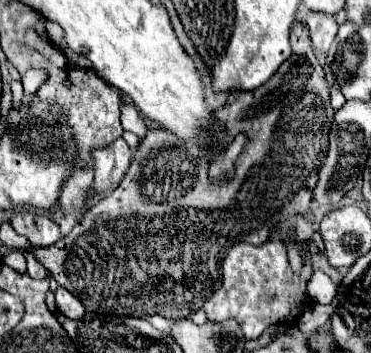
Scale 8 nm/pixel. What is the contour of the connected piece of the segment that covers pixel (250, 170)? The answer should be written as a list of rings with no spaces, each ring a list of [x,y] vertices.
[[[296,23],[296,27],[294,27],[294,31],[290,35],[290,43],[292,43],[292,55],[280,65],[280,69],[276,71],[276,75],[270,81],[266,81],[262,87],[258,87],[254,91],[232,91],[228,95],[226,105],[214,111],[212,119],[214,121],[222,121],[226,125],[226,137],[224,137],[226,143],[230,143],[238,133],[244,133],[246,139],[248,139],[244,149],[242,149],[242,153],[240,153],[240,157],[236,159],[236,171],[232,173],[232,177],[222,177],[222,179],[216,179],[216,181],[212,181],[208,177],[208,163],[206,163],[206,159],[208,159],[208,143],[214,143],[212,135],[202,133],[200,139],[192,141],[192,145],[186,145],[186,141],[182,143],[178,139],[178,135],[170,137],[170,133],[166,129],[162,131],[160,127],[150,127],[148,133],[140,139],[138,147],[132,151],[132,163],[130,163],[130,169],[124,175],[122,183],[112,193],[102,197],[96,205],[92,205],[90,211],[86,211],[82,215],[82,219],[74,225],[74,229],[66,237],[62,237],[58,243],[54,243],[50,247],[34,249],[34,257],[54,275],[58,285],[70,289],[72,295],[78,297],[88,311],[102,313],[102,315],[118,315],[118,317],[162,315],[162,317],[172,319],[172,321],[186,319],[194,311],[198,311],[212,293],[216,293],[220,289],[220,285],[222,285],[222,269],[220,269],[222,267],[222,259],[226,257],[228,247],[232,247],[238,239],[262,239],[262,241],[266,241],[268,239],[268,231],[270,231],[270,227],[274,223],[284,223],[286,219],[290,219],[294,215],[304,215],[308,221],[314,219],[312,209],[310,209],[310,199],[312,199],[314,183],[318,181],[318,171],[322,167],[322,159],[324,159],[324,155],[328,151],[328,131],[330,131],[334,109],[330,105],[328,83],[326,83],[322,65],[318,63],[318,59],[316,59],[316,55],[312,51],[312,45],[310,45],[310,37],[308,37],[306,29],[300,23]]]

